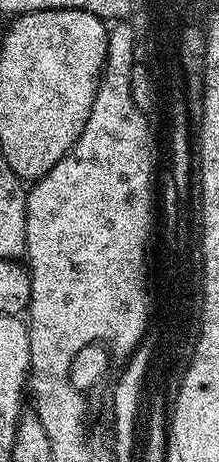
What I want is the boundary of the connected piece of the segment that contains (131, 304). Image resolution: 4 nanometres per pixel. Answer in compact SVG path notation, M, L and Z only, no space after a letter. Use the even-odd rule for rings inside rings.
M124 20L117 21L108 31L108 55L104 61L104 73L100 75L100 87L94 96L94 108L90 108L90 120L86 120L86 128L78 136L69 152L46 176L35 179L28 190L28 203L26 204L26 265L32 275L32 302L26 311L27 321L36 318L40 326L56 326L56 338L64 338L64 346L80 346L84 342L89 346L92 342L99 342L108 347L113 355L121 360L127 359L139 345L145 335L145 329L150 322L150 311L145 305L144 295L144 251L146 236L148 235L148 183L152 170L151 156L148 155L148 135L144 124L137 121L139 108L134 104L132 95L132 68L137 65L136 34L128 27ZM121 126L130 126L124 133L120 132Z

